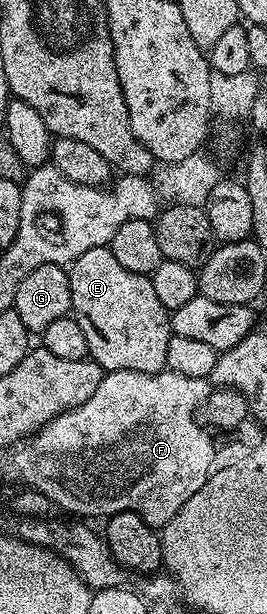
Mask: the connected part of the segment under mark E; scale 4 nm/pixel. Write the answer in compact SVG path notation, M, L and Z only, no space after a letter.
M110 246L94 247L89 249L89 253L81 253L81 257L70 264L67 276L71 290L70 314L85 332L85 341L89 341L88 356L100 363L104 372L136 371L155 375L166 368L165 353L169 349L169 337L173 334L171 317L157 298L148 276L129 273L129 269L124 269L117 262L117 257L113 257Z

